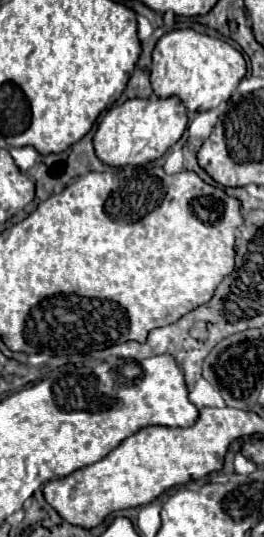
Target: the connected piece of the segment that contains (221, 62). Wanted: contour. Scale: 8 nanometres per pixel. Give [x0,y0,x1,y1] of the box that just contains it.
[151,29,247,113]

